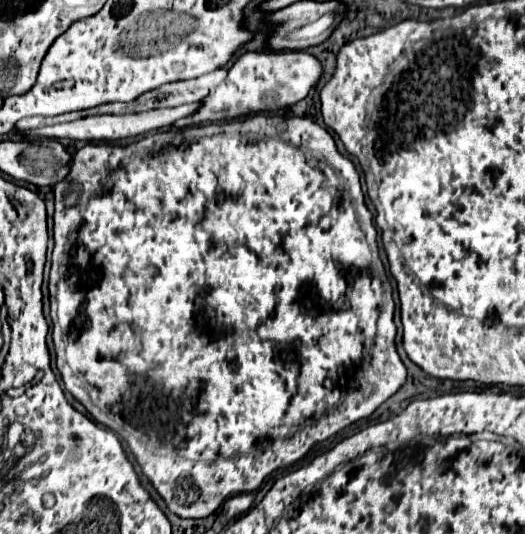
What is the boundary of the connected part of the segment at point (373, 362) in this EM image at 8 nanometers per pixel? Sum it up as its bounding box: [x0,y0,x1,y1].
[48,114,406,518]

